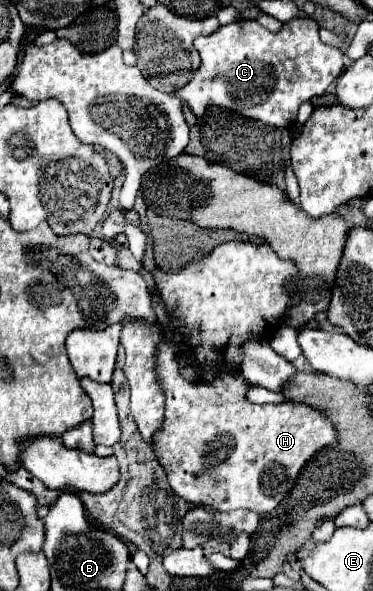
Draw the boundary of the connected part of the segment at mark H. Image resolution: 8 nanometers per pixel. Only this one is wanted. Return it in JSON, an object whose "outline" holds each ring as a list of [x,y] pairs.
{"outline":[[[163,340],[157,346],[155,374],[161,392],[165,394],[165,418],[153,438],[155,458],[163,466],[171,488],[195,506],[205,506],[219,512],[247,508],[257,514],[267,514],[275,510],[279,502],[293,490],[295,478],[303,464],[317,450],[335,442],[335,428],[329,418],[305,404],[249,402],[245,396],[251,384],[241,376],[241,372],[221,372],[213,384],[187,382],[179,374],[177,348],[169,340]]]}

